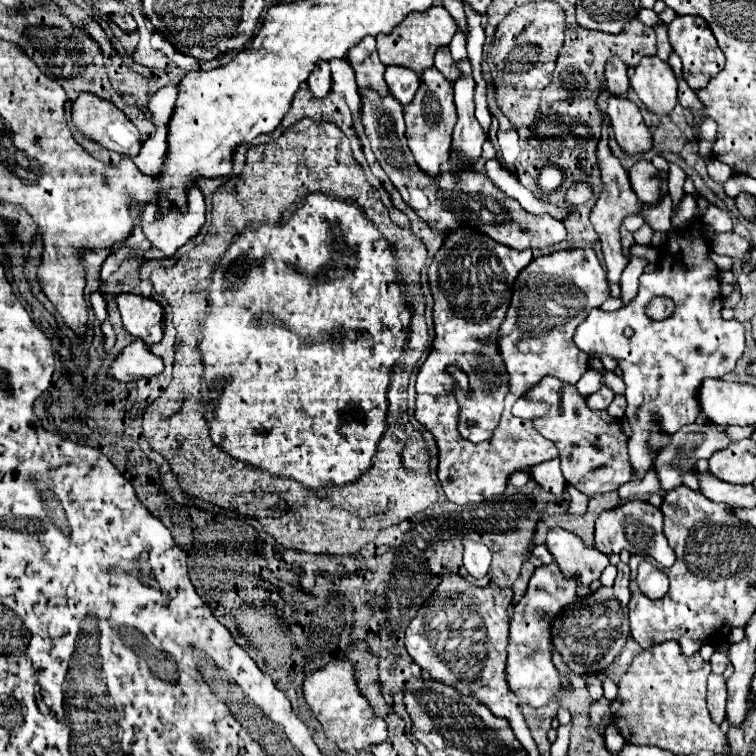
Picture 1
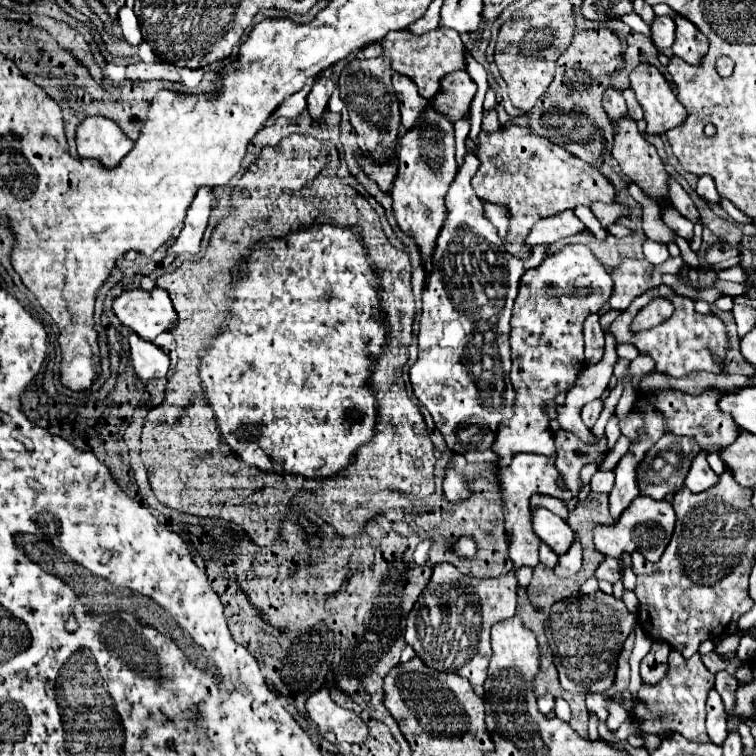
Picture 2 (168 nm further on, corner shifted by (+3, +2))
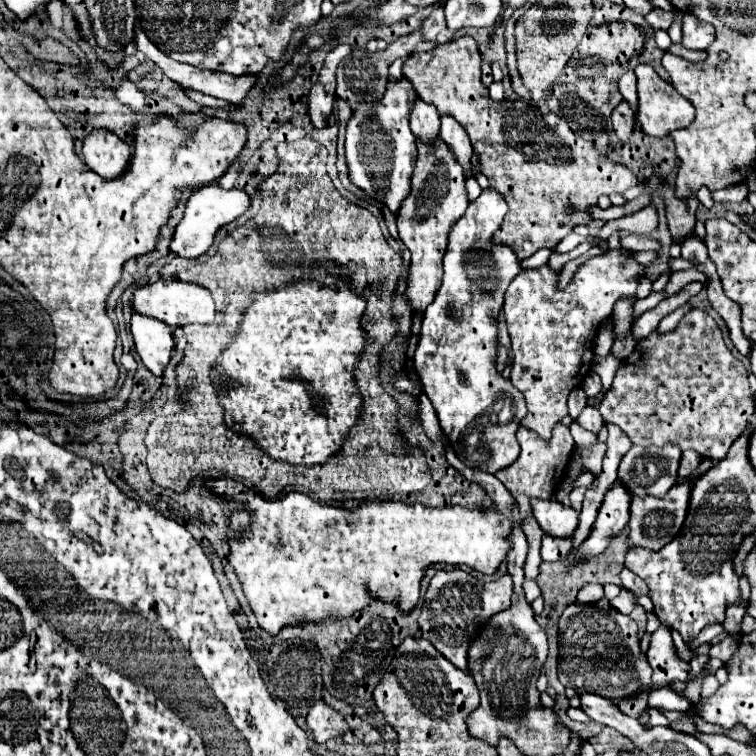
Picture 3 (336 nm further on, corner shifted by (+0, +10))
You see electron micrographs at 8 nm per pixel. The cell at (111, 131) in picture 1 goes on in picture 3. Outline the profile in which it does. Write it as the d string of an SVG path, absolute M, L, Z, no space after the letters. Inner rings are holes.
M92 130L84 138L84 162L104 180L122 176L132 160L132 146L108 130Z

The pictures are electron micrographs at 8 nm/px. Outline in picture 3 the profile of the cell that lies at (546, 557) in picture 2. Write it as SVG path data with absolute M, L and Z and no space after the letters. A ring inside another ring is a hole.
M544 534L542 538L542 560L558 562L564 560L572 550L572 538L554 538Z

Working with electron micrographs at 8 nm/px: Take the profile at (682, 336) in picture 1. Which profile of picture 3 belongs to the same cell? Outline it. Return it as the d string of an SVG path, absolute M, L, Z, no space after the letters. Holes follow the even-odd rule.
M614 486L604 496L596 522L592 524L590 536L568 554L566 566L582 564L604 554L610 546L610 540L624 530L628 520L630 520L630 494L626 494L624 486Z

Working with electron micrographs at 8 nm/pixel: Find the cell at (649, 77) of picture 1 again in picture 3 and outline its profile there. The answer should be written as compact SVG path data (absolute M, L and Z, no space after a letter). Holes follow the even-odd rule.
M640 64L634 68L636 76L638 76L638 110L636 110L636 118L640 122L640 128L644 134L648 136L656 136L656 138L664 138L670 132L678 130L678 128L686 128L692 120L694 120L694 106L690 106L690 102L686 102L672 84L664 82L656 70L652 66Z

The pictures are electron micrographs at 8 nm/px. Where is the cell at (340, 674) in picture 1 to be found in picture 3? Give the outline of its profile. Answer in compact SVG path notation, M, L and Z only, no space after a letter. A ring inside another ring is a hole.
M318 700L308 716L306 716L306 724L308 728L312 730L314 734L314 740L318 744L326 744L330 738L336 738L336 736L342 736L346 730L348 730L348 724L344 720L344 716L336 710L332 710L326 702Z

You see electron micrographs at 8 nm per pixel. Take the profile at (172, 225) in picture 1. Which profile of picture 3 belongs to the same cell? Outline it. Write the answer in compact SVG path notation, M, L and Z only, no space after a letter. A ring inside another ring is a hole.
M202 186L198 190L194 190L192 196L188 198L188 202L186 202L184 218L176 226L174 238L170 242L170 250L180 258L198 258L198 256L202 256L212 246L216 232L222 226L234 222L248 208L250 208L250 196L244 190L238 190L238 188L224 190L220 186Z

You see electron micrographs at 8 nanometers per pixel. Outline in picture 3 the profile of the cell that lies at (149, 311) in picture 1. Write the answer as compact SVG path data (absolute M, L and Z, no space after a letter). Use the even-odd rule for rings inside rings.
M160 278L154 284L136 288L134 298L132 298L132 306L134 312L144 314L144 316L152 316L156 320L166 322L168 326L176 328L176 326L188 326L188 324L210 324L214 320L214 300L210 296L210 292L198 284L190 284L190 282L182 282L176 278Z

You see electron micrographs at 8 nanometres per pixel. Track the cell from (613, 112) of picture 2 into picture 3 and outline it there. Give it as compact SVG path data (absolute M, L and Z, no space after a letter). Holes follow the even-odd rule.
M626 102L618 104L616 110L612 112L612 126L614 126L614 132L620 138L620 142L628 142L628 138L634 130L634 110L630 110L630 106Z

